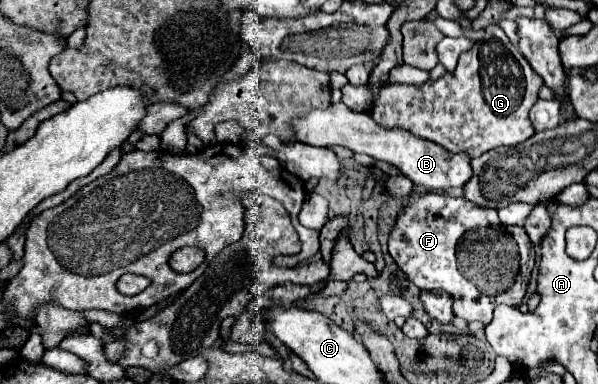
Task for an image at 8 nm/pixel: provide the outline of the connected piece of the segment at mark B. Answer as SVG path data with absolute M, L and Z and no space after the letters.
M338 102L326 110L312 110L300 120L294 122L294 132L300 142L312 146L334 146L342 144L352 152L368 154L374 160L384 160L400 168L400 172L410 178L416 186L424 186L426 190L446 190L446 188L464 188L466 180L470 180L470 156L466 152L448 152L446 148L422 140L408 130L402 128L382 128L372 120L370 114L354 112L346 108L346 104Z

